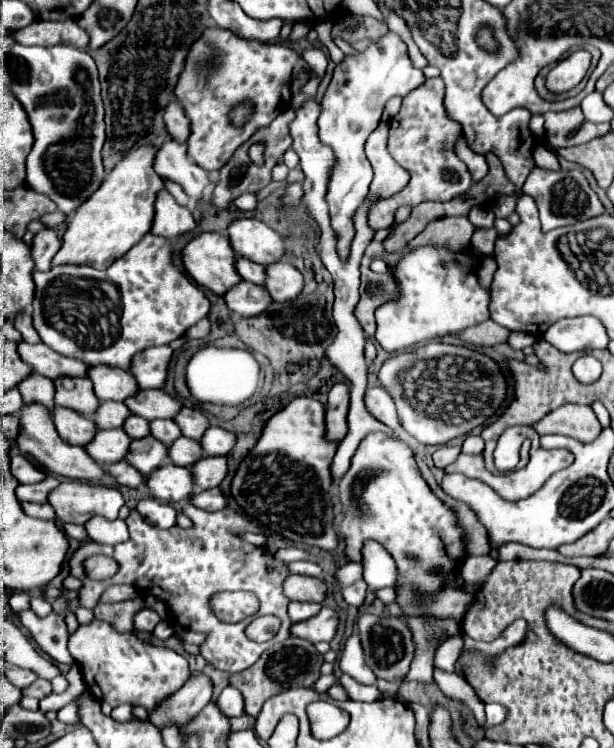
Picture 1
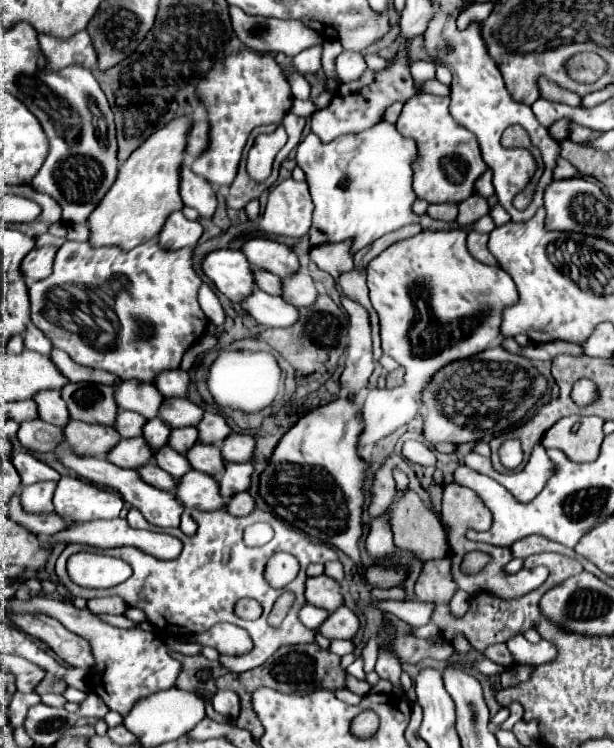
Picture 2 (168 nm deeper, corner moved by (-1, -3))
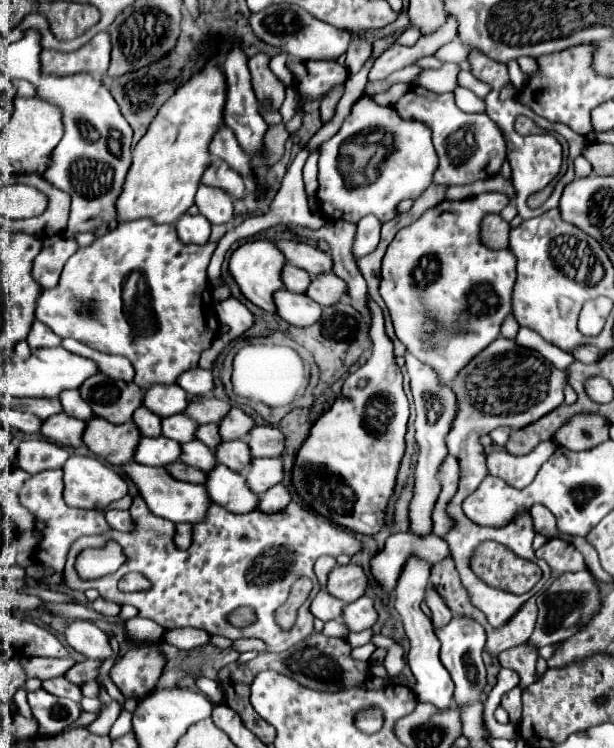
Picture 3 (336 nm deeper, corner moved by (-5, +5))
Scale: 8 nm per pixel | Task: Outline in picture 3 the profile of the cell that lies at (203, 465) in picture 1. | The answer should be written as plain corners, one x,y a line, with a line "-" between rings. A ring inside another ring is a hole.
278,457
252,459
248,469
244,469
244,479
252,493
260,495
282,481
282,463

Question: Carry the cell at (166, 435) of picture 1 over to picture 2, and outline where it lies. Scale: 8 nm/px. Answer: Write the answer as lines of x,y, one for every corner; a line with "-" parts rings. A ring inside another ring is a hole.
184,427
184,429
172,429
172,437
170,437
168,445
172,449
176,449
178,453
186,453
196,441
198,441
198,429

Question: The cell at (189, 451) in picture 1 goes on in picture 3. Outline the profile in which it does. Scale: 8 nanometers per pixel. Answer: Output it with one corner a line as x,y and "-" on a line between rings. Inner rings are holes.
224,441
216,449
216,461
230,467
232,471
242,471
250,463
248,445
244,441

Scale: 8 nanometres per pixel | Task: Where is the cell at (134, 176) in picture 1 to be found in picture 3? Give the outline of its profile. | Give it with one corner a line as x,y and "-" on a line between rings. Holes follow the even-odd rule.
212,65
212,67
206,67
204,71
192,75
192,79
186,85
178,87
176,93
162,105
162,109
154,117
152,125
148,127
146,135
132,149
132,165
126,175
122,193
116,199
116,211
118,211
120,223
128,223
128,221
136,221
136,219
152,219
158,225
160,223
176,223
194,205
194,195
200,185
202,173
210,163
208,143
210,143
212,135
216,133
216,129
222,125
224,101
226,101
224,73

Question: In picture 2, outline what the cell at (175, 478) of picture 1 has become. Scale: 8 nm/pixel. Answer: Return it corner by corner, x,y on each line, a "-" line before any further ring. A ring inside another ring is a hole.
188,471
180,479
180,489
176,489
176,495
180,497
180,501
184,501
186,509
216,511
226,507
218,481
212,475
200,471

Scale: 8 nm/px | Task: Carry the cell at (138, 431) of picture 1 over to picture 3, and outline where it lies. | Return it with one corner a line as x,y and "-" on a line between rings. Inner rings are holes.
176,413
172,417
162,419
162,435
168,439
174,439
178,443
192,441
194,431
196,431
196,421
192,423
192,419
184,413

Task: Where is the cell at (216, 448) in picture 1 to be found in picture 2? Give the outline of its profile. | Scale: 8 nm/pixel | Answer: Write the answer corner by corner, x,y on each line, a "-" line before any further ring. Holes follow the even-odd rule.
232,433
222,445
222,457
226,461
252,461
254,437
250,433

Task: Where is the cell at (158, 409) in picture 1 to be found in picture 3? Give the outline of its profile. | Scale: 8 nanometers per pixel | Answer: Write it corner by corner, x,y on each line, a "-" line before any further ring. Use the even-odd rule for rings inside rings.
190,397
188,409
184,411
188,417
192,417
196,423
218,423
220,419
226,417
230,409
230,403
220,401
216,397

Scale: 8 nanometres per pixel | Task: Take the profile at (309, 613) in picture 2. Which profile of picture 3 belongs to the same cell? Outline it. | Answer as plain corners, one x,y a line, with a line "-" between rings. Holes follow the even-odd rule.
324,589
314,597
312,605
310,605
310,613
316,617
316,619
322,619
322,621
332,621
332,619
340,619
342,615
342,607
344,603
332,595
328,595

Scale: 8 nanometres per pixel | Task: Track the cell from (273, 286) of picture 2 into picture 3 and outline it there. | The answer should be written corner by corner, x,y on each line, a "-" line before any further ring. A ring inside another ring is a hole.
284,265
280,279
284,281
284,289
292,293
304,293
310,285
310,275
304,269
298,269
294,265

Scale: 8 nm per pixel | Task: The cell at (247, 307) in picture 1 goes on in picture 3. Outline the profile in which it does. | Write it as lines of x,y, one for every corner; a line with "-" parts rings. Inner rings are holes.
280,289
274,293
274,305
276,305
276,313
288,325
294,325
294,327
308,327
316,323
322,315
322,307
318,303
314,303
304,295
290,293
286,289

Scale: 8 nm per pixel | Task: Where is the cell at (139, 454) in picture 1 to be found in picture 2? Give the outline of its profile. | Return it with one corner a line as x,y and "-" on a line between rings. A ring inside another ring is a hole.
166,445
164,449
158,449
158,451
156,451
156,463
158,463
164,471
172,473
172,477
182,477
184,473
188,473
188,471
192,469
192,465
188,463
186,455
176,453
170,445

